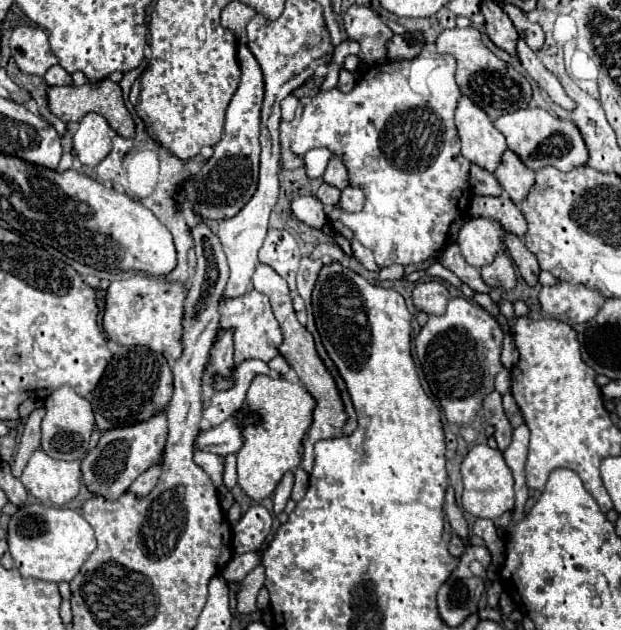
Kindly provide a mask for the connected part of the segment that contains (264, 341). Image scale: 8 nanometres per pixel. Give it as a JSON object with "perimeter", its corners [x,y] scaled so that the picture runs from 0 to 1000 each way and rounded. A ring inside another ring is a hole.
{"perimeter":[[[404,459],[398,468],[388,468],[378,475],[359,471],[359,481],[353,481],[349,529],[359,525],[359,519],[372,519],[372,525],[378,525],[378,583],[385,583],[398,570],[420,570],[420,573],[433,576],[440,567],[449,563],[449,548],[456,544],[456,529],[436,494],[433,475],[424,465]]]}

